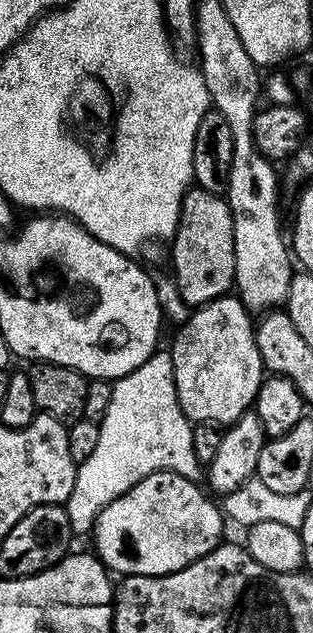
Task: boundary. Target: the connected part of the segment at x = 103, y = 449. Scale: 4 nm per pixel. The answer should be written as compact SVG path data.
M157 351L150 359L146 359L146 363L142 363L142 367L130 371L130 375L116 378L112 382L110 408L106 410L106 415L99 423L98 447L91 453L90 459L77 464L74 491L70 491L67 501L63 504L70 517L73 534L91 534L102 510L110 503L114 503L114 499L118 499L123 493L134 488L142 479L146 479L146 475L163 469L172 469L183 477L196 479L199 478L199 473L201 476L202 466L194 455L193 422L185 417L178 403L171 352Z

